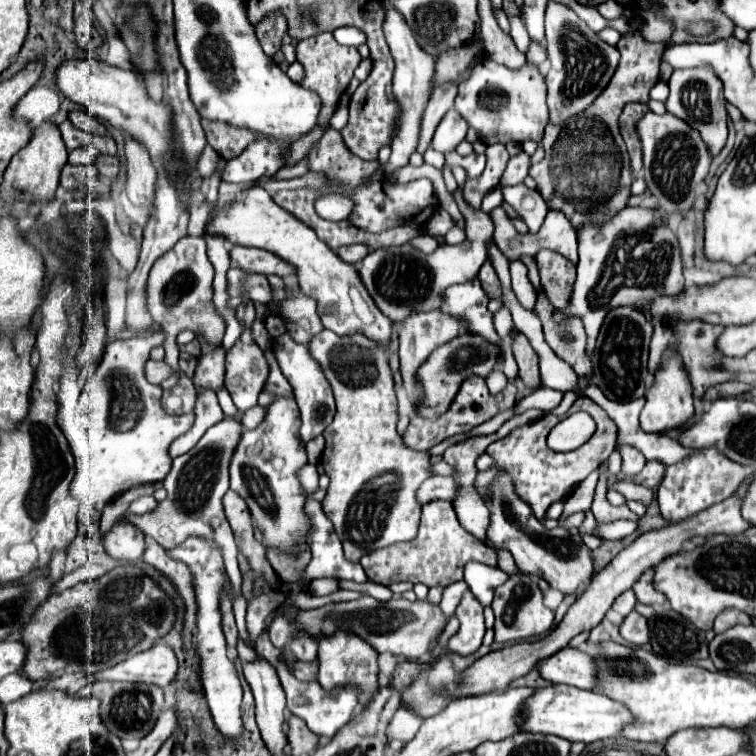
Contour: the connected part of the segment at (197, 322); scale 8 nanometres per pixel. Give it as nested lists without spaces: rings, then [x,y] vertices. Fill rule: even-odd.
[[[184,236],[172,250],[168,250],[154,268],[150,270],[148,278],[148,310],[152,318],[162,326],[162,330],[168,334],[164,342],[166,358],[164,362],[172,368],[172,376],[166,378],[160,386],[164,390],[170,390],[178,384],[178,348],[176,348],[176,336],[182,330],[202,330],[210,342],[220,342],[224,336],[224,320],[216,312],[212,304],[212,278],[214,278],[214,266],[208,260],[206,254],[206,240],[202,236]]]

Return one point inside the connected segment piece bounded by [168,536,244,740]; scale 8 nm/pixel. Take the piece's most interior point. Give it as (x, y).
(223, 692)

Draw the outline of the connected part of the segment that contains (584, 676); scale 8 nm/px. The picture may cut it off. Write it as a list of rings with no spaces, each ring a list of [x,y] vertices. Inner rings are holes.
[[[564,648],[550,656],[544,664],[538,664],[542,678],[552,684],[568,684],[584,690],[594,690],[600,682],[594,658],[578,648]]]

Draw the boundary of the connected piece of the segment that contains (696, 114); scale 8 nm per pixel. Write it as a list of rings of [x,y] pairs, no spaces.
[[[676,70],[670,78],[670,96],[666,100],[666,110],[674,114],[676,118],[684,120],[688,126],[694,126],[694,130],[700,132],[700,138],[704,140],[710,156],[718,156],[720,150],[726,144],[728,128],[726,128],[726,100],[722,96],[722,82],[714,76],[712,70]]]

